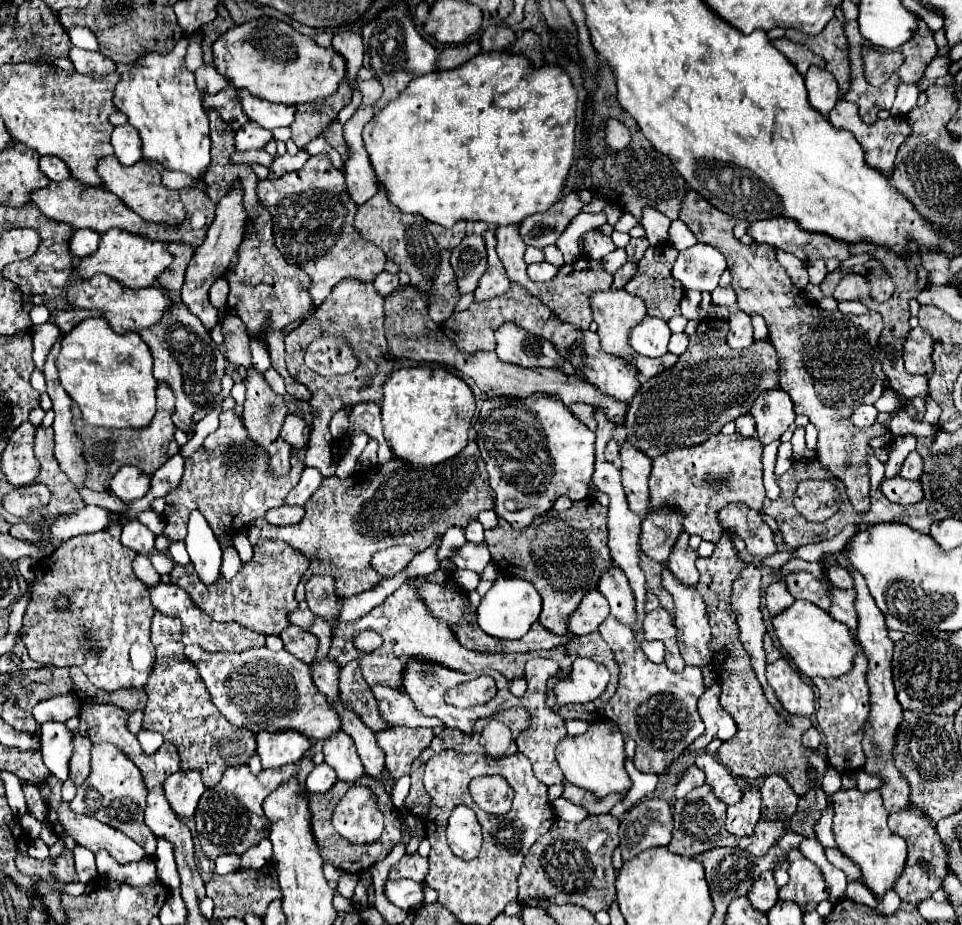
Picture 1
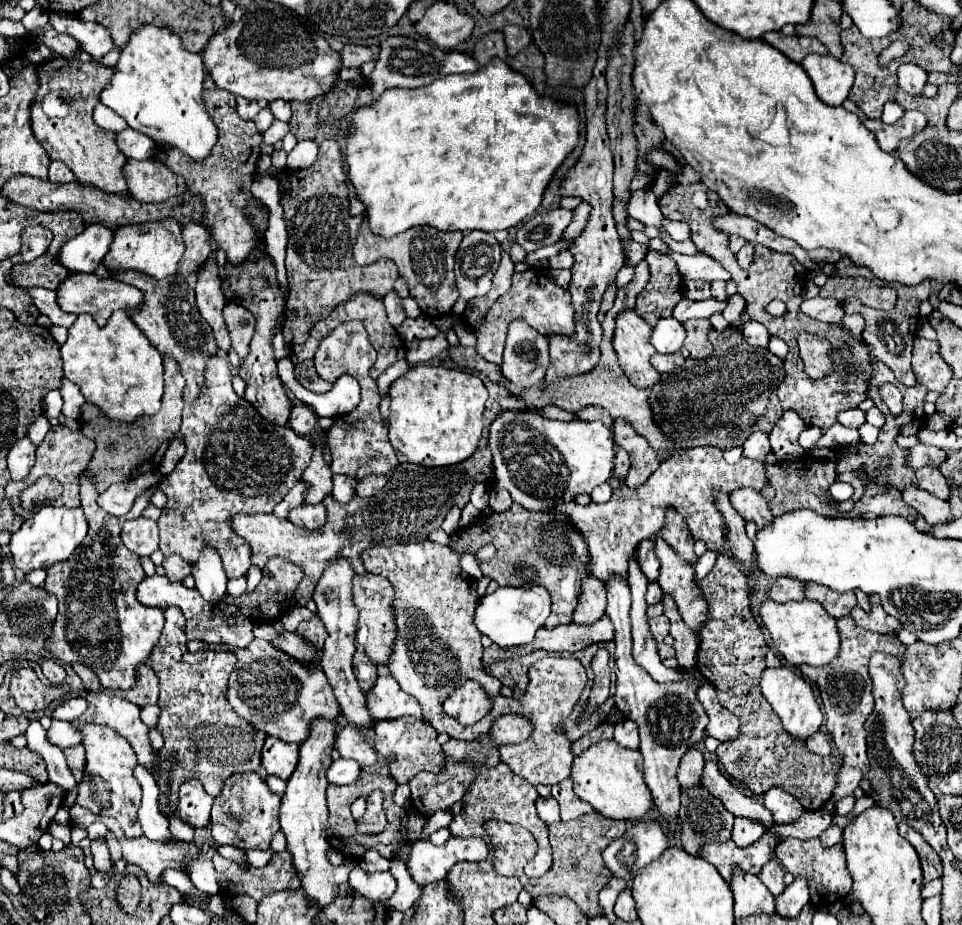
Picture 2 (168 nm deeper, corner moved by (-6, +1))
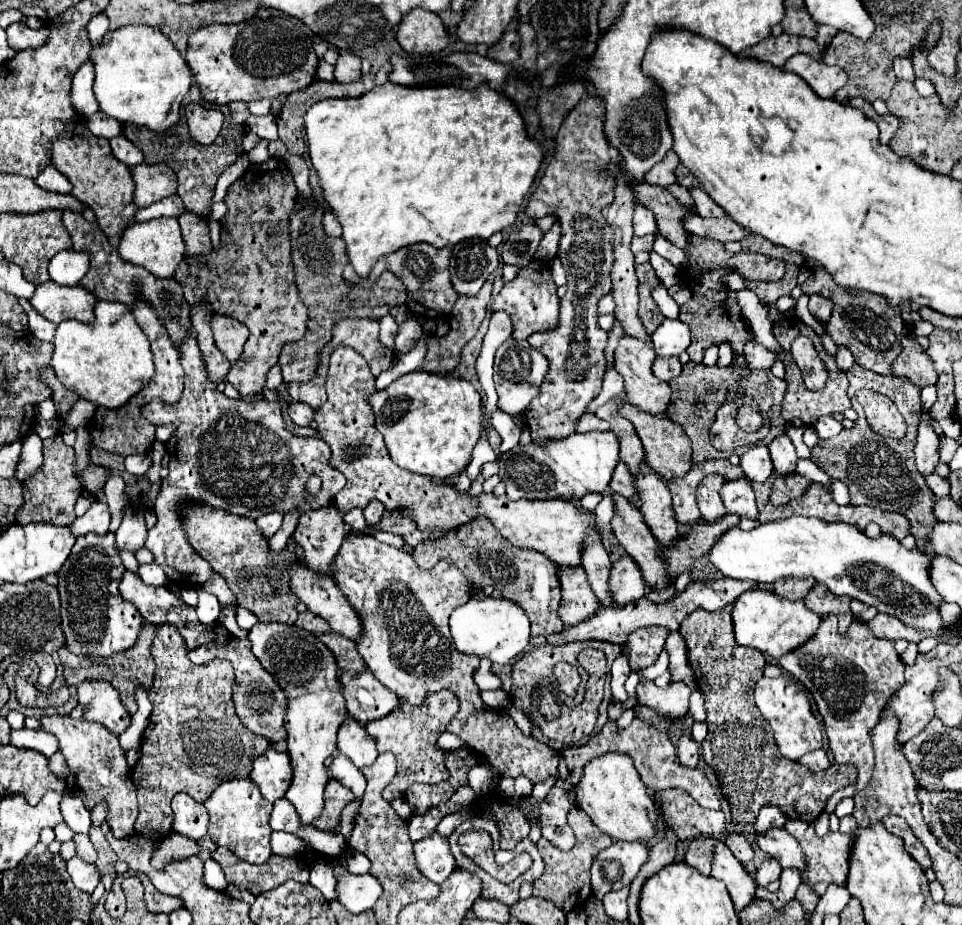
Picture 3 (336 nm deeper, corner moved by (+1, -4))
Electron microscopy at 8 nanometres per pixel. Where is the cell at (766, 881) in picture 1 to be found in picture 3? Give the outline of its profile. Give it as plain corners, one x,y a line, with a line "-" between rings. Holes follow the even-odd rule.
765,858
763,864
757,868
757,874
755,874
755,880
759,886
767,886
769,882
773,880
779,880
779,874
781,874
781,864
777,858

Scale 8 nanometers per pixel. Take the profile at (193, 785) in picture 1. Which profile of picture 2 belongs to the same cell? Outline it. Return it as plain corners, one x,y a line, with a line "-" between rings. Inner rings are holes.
188,779
180,785
178,815
192,827
206,827
210,823
212,797
204,791
198,779

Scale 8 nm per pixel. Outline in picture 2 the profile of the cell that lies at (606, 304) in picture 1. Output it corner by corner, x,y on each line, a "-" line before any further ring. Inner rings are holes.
624,309
616,317
614,329
614,351
618,363
630,383
640,389
648,389
658,383
660,373
650,365
650,357
656,349
648,343
650,325
636,313
636,309

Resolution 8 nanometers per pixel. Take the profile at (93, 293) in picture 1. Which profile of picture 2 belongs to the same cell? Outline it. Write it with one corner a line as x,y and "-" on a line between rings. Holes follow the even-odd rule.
72,273
70,277
66,277
66,279
62,281
62,285
58,287
56,295
58,295
58,305
60,305
64,311
76,313
76,315
88,313
88,315
92,315
92,317
96,319
96,323
102,325
102,327
108,323
108,319
110,319
110,315
112,315
114,311
120,309
120,311
126,311
126,313
130,315
130,313
140,311
140,309
142,309
142,303
144,303
144,297
142,297
142,291
140,291
140,289
136,289
136,287
132,287
132,285
126,285
126,283
122,283
122,281
116,281
116,279
112,279
112,277
100,279
100,277
94,275
94,273
76,273
76,275

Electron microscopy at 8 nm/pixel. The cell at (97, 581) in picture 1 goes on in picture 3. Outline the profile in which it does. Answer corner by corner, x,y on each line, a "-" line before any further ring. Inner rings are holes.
87,534
77,538
71,556
59,572
59,596
63,606
63,634
65,646
73,654
111,656
113,652
127,650
135,644
143,618
139,610
119,596
119,582
125,568
113,534
95,536

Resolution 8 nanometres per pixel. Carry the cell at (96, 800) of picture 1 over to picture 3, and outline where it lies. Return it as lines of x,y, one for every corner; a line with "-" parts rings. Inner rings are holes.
43,716
39,718
39,724
41,730
55,734
61,744
61,752
71,770
67,776
67,790
79,794
87,810
91,810
97,802
105,800
109,804
107,824
111,826
115,838
125,838
129,832
133,832
133,824
137,820
137,790
127,778
129,764
117,736
111,734
103,724
83,718
75,720
71,716
-
107,756
111,756
111,762
107,760

